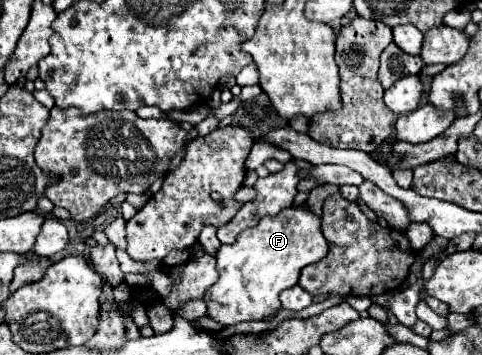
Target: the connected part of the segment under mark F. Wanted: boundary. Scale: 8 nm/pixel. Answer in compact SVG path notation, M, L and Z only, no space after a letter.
M287 207L275 217L263 217L259 225L245 229L233 245L217 251L219 279L205 293L209 317L221 325L241 321L261 321L281 309L279 293L299 281L301 269L321 261L329 253L329 243L321 233L321 217L305 207Z

